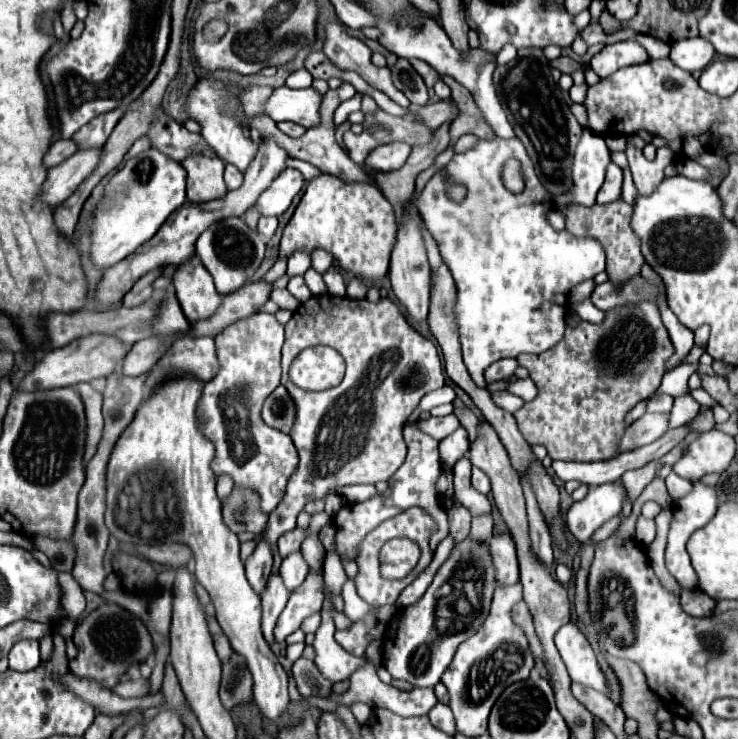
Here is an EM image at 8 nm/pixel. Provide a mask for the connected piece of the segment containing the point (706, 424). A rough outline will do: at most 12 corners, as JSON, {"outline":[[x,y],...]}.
{"outline":[[712,410],[700,412],[690,422],[690,432],[706,432],[716,426]]}

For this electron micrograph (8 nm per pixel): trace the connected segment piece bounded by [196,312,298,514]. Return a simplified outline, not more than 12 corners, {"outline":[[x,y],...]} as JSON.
{"outline":[[256,312],[214,340],[196,410],[210,468],[270,514],[298,466],[266,426],[284,326]]}

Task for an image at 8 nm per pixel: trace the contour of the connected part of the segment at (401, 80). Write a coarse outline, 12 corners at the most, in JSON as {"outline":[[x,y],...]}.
{"outline":[[408,60],[390,68],[394,86],[412,104],[424,106],[428,90]]}

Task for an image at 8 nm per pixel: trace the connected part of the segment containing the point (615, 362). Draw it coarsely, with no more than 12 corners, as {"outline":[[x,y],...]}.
{"outline":[[654,302],[518,356],[514,414],[552,460],[618,456],[672,342]]}

